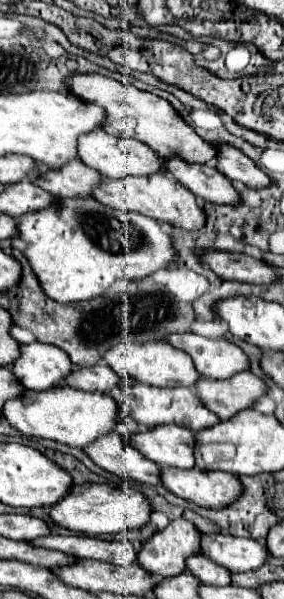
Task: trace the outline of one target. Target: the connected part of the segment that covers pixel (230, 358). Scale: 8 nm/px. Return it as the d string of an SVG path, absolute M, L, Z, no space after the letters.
M170 333L164 341L188 353L202 377L226 379L248 369L248 357L238 345L226 339L210 339L196 333Z

